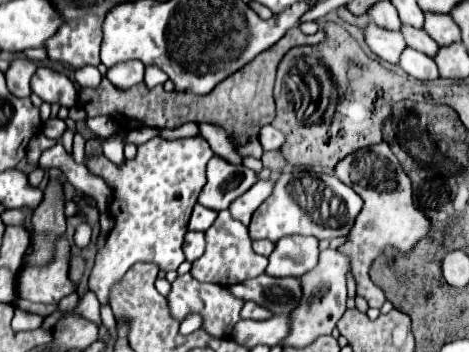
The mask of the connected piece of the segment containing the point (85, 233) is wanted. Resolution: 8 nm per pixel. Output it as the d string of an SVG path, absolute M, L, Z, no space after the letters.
M79 223L77 229L75 229L75 245L87 247L89 241L91 241L91 233L93 233L93 229L91 229L89 223Z

